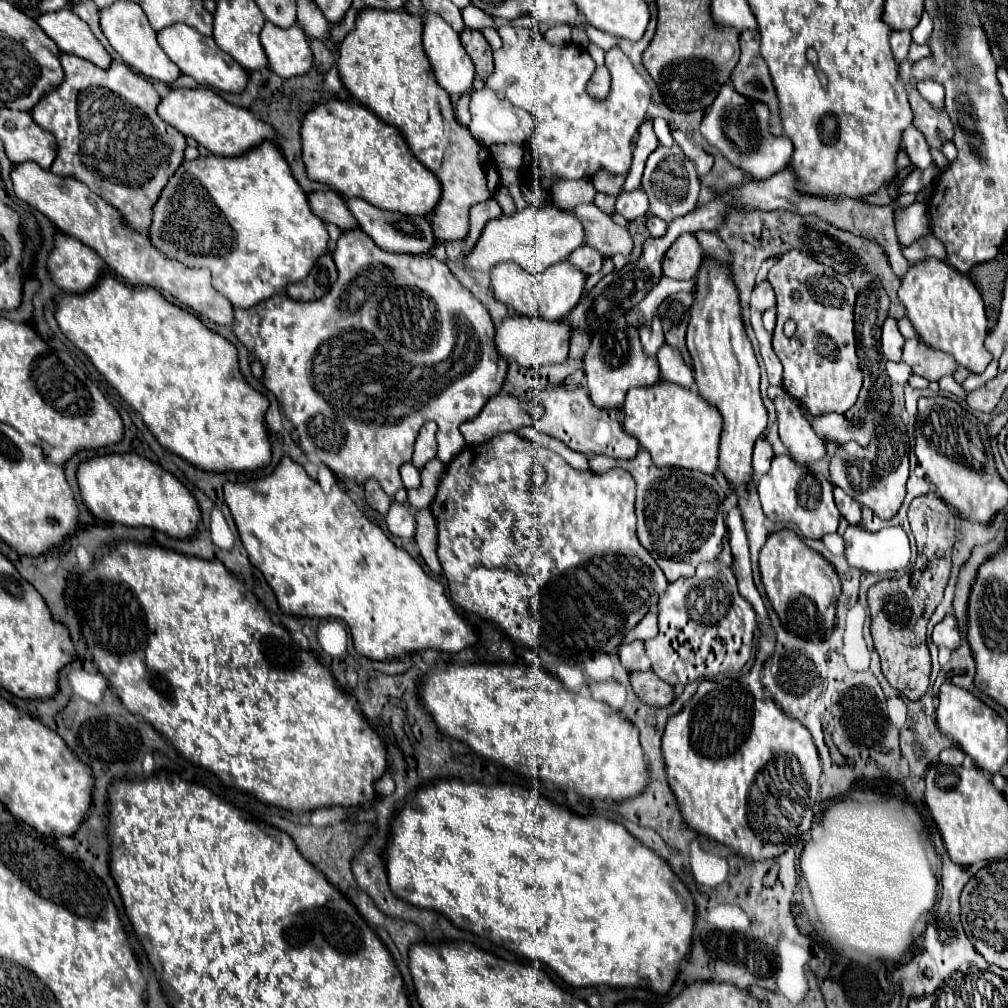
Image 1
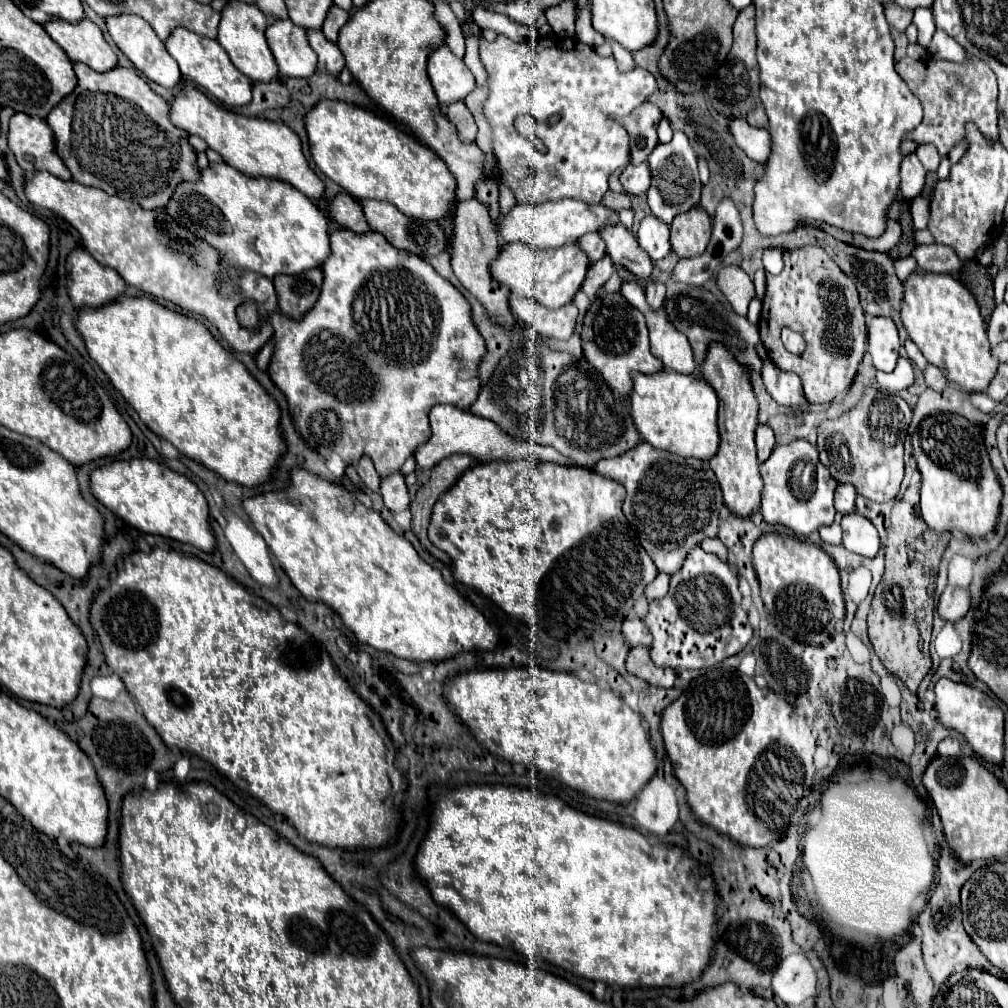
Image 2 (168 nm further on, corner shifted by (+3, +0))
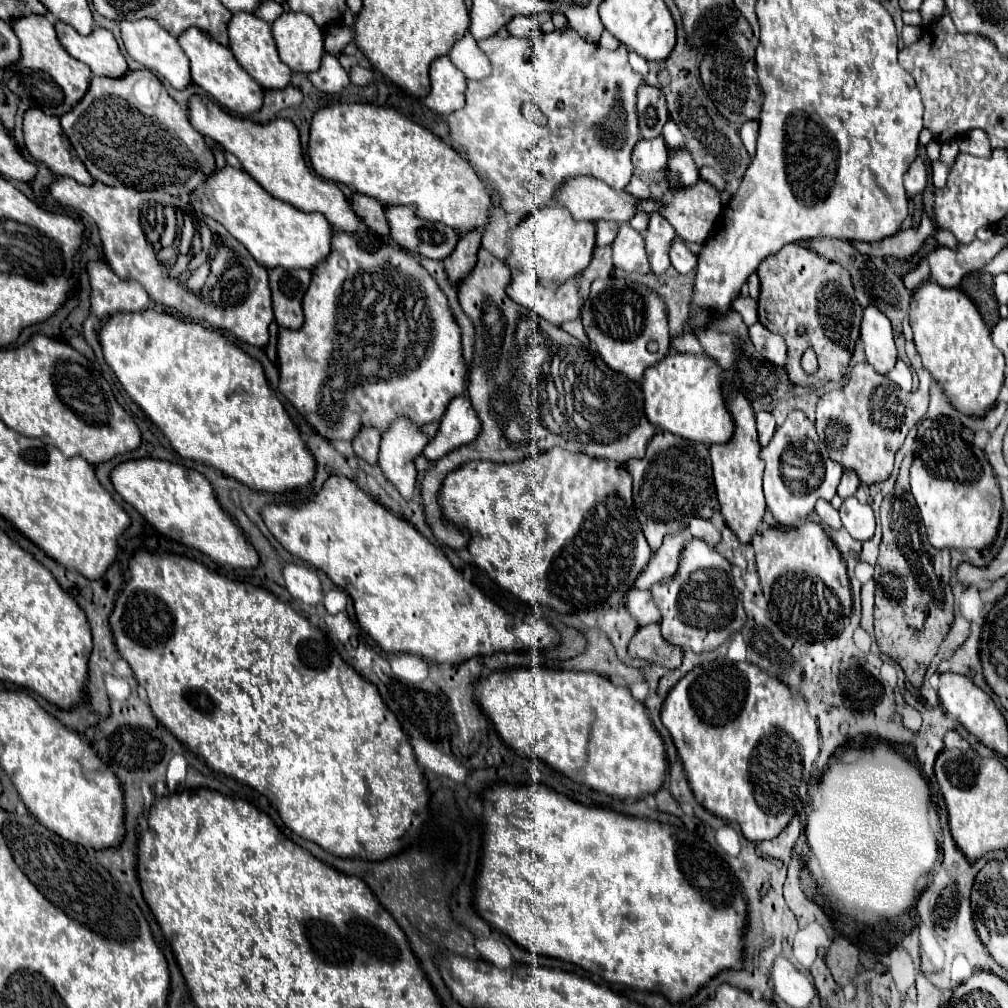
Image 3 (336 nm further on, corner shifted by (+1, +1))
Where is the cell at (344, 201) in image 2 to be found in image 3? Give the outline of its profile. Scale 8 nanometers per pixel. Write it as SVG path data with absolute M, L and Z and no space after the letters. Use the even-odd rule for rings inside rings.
M354 193L350 199L352 211L366 223L366 227L378 235L378 237L388 237L388 227L386 227L386 219L382 215L384 205L380 205L376 199L362 195L362 193Z

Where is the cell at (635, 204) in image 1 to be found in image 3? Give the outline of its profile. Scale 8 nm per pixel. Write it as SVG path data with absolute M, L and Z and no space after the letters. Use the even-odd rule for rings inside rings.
M662 135L650 141L638 141L632 153L632 165L638 173L656 173L666 167L666 143Z

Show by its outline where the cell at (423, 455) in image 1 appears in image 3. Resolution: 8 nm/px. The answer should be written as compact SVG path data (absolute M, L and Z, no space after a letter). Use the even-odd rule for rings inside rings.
M466 393L458 395L448 403L446 413L440 421L438 433L424 447L422 455L430 463L434 463L448 451L452 451L454 447L472 443L480 435L480 431L482 431L482 423L478 419L478 415L474 413L474 407L472 407L468 395Z

